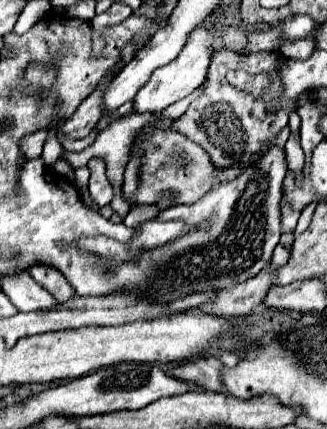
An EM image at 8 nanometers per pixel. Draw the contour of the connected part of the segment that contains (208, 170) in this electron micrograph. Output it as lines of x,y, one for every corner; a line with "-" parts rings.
156,129
154,135
150,135
144,145
144,163
142,163
142,173
140,173
140,187
138,187
138,195
134,197
134,201
142,201
142,205
150,205
158,199
158,195
162,191
176,191
178,197
176,201
180,203
194,203
198,201
198,197
204,197
214,185
222,183
222,181
232,181
234,177
238,177
243,169
238,167
230,167
230,169
216,169
208,157
208,153
198,147
196,143
192,143
190,139
186,139
184,135
180,135
174,129

